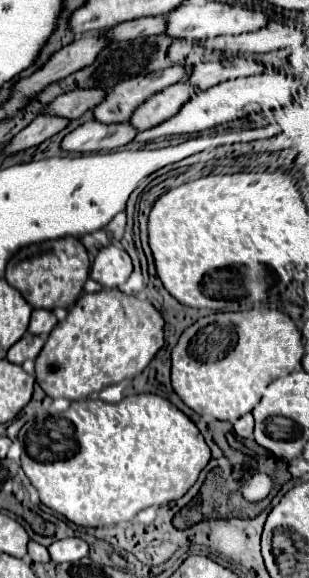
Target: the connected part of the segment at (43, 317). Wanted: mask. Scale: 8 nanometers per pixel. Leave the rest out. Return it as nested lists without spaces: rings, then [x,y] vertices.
[[[32,309],[32,317],[30,317],[30,327],[28,333],[32,335],[46,335],[54,329],[54,325],[58,323],[56,315],[48,309]]]

